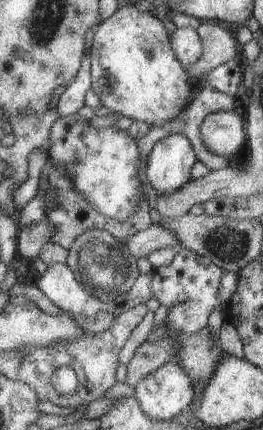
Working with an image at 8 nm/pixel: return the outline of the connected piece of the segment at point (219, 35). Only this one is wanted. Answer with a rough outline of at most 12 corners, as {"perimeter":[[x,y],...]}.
{"perimeter":[[216,21],[196,29],[203,52],[189,68],[196,78],[238,58],[239,42]]}

